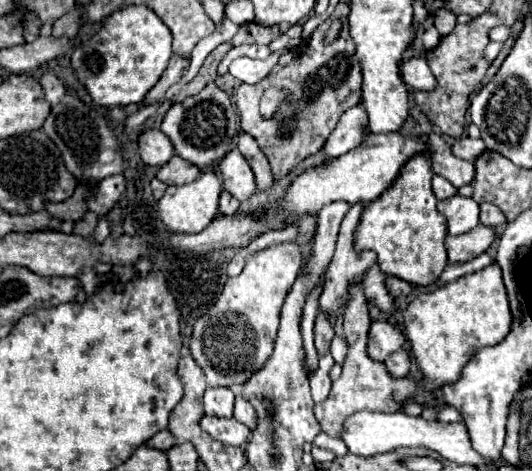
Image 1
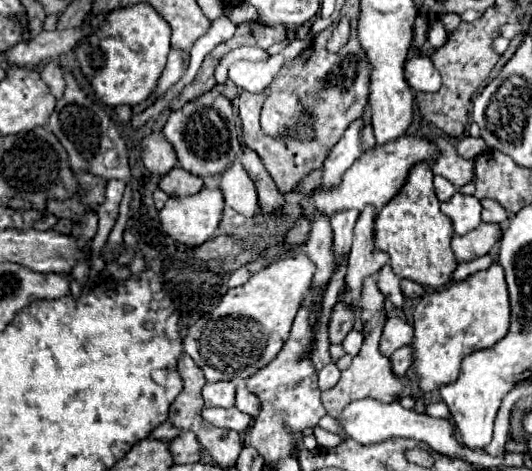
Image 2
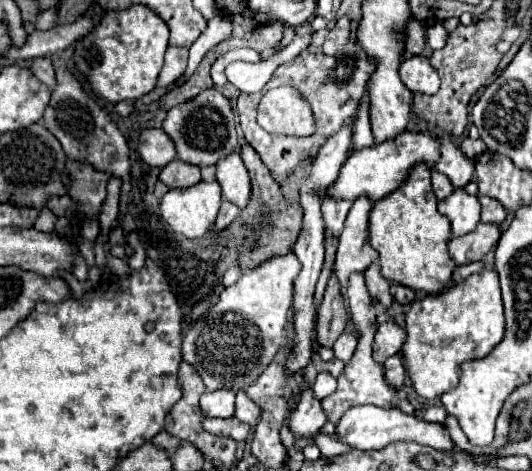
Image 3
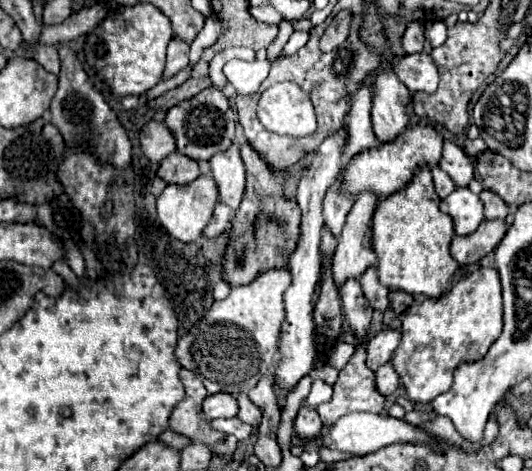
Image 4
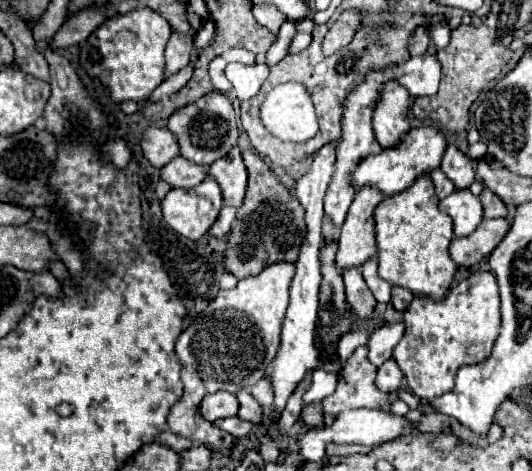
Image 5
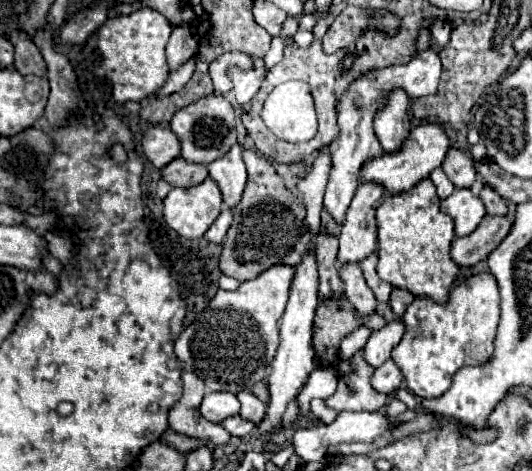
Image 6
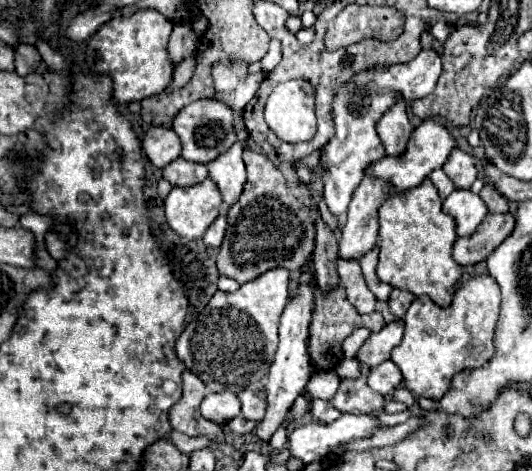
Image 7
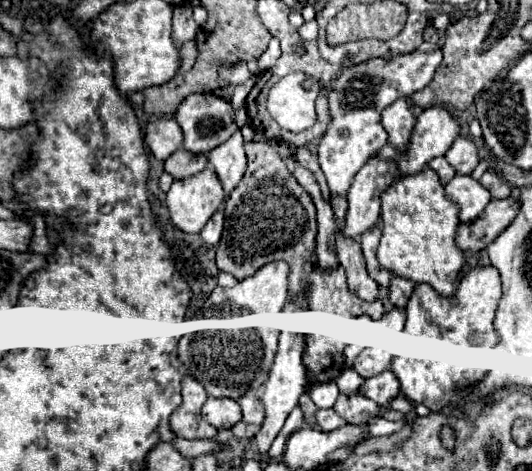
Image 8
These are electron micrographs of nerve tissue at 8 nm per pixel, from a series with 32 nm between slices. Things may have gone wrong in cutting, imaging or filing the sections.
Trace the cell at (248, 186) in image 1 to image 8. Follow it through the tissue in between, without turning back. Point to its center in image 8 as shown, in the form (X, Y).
(230, 162)

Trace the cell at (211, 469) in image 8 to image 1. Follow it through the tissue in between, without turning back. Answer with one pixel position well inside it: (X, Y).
(183, 459)

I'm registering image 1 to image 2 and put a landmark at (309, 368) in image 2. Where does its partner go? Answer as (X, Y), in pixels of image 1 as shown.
(300, 377)

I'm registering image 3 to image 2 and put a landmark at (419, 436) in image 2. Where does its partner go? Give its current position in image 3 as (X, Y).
(422, 440)

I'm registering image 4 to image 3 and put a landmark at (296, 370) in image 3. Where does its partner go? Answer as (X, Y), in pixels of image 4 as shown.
(293, 378)

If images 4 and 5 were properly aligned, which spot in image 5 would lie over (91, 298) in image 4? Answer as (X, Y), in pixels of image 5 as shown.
(93, 300)

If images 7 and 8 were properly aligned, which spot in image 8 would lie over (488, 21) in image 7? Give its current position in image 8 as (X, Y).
(489, 10)

